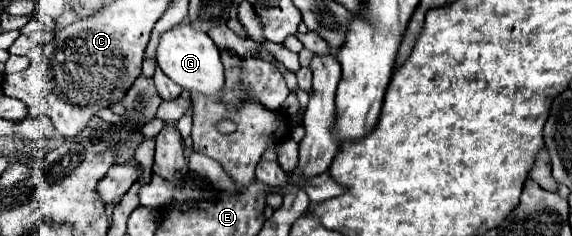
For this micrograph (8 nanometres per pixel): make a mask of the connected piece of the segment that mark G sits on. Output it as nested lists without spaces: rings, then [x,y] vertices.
[[[178,23],[160,35],[156,63],[172,81],[176,81],[186,91],[210,95],[210,93],[216,93],[218,89],[222,89],[222,85],[224,85],[220,49],[204,31],[196,31],[186,23]]]

